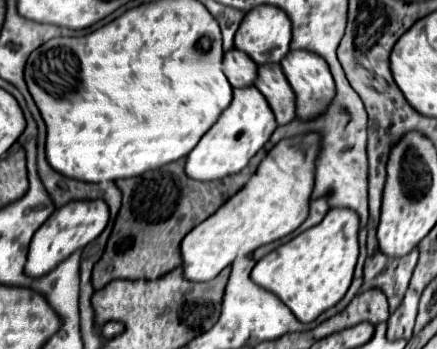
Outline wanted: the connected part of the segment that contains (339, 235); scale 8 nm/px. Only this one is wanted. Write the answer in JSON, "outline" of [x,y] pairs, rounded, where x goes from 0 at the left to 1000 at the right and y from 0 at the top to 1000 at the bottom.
{"outline":[[[755,599],[737,639],[709,650],[705,662],[686,668],[682,679],[664,685],[659,696],[641,702],[636,713],[600,736],[577,771],[577,805],[636,845],[641,862],[677,903],[682,920],[714,926],[732,897],[764,880],[787,851],[787,840],[805,811],[805,788],[819,742],[819,656],[824,656],[824,622],[815,622],[805,599]]]}

